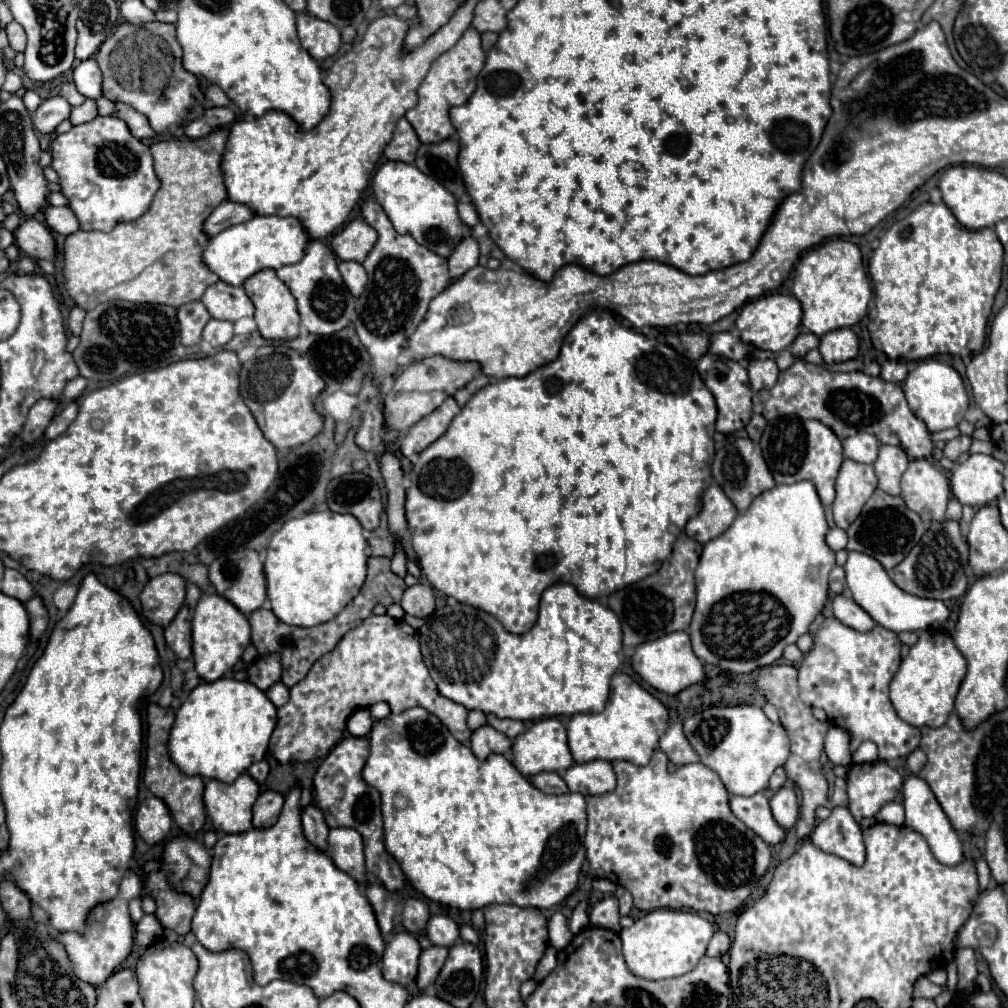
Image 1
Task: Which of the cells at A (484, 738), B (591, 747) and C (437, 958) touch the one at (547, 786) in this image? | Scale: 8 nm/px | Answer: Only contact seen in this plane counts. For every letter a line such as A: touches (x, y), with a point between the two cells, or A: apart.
A: apart
B: apart
C: apart

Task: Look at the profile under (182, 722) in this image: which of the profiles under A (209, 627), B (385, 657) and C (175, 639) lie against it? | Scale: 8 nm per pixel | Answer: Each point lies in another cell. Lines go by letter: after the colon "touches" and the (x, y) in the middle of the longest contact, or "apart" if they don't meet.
A: touches (215, 679)
B: touches (273, 731)
C: apart

